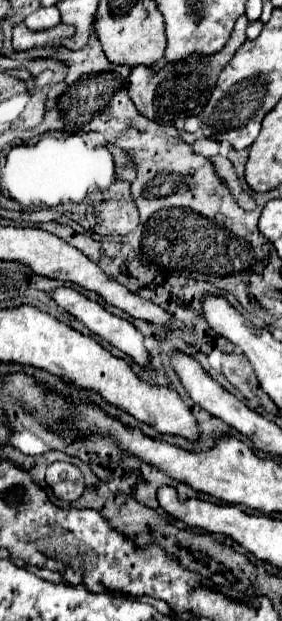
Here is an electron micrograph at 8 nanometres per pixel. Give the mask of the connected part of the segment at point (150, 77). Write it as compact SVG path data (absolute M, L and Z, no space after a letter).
M241 16L237 20L237 26L235 26L225 50L213 54L211 58L193 56L193 58L181 60L181 62L161 60L153 68L137 66L127 80L127 94L133 100L133 104L137 106L137 110L141 110L141 114L145 118L151 118L161 124L175 124L175 122L185 120L189 116L201 114L201 110L205 108L205 102L209 100L209 94L213 92L213 86L217 82L219 72L233 58L237 48L245 42L245 28L247 28L247 18Z

